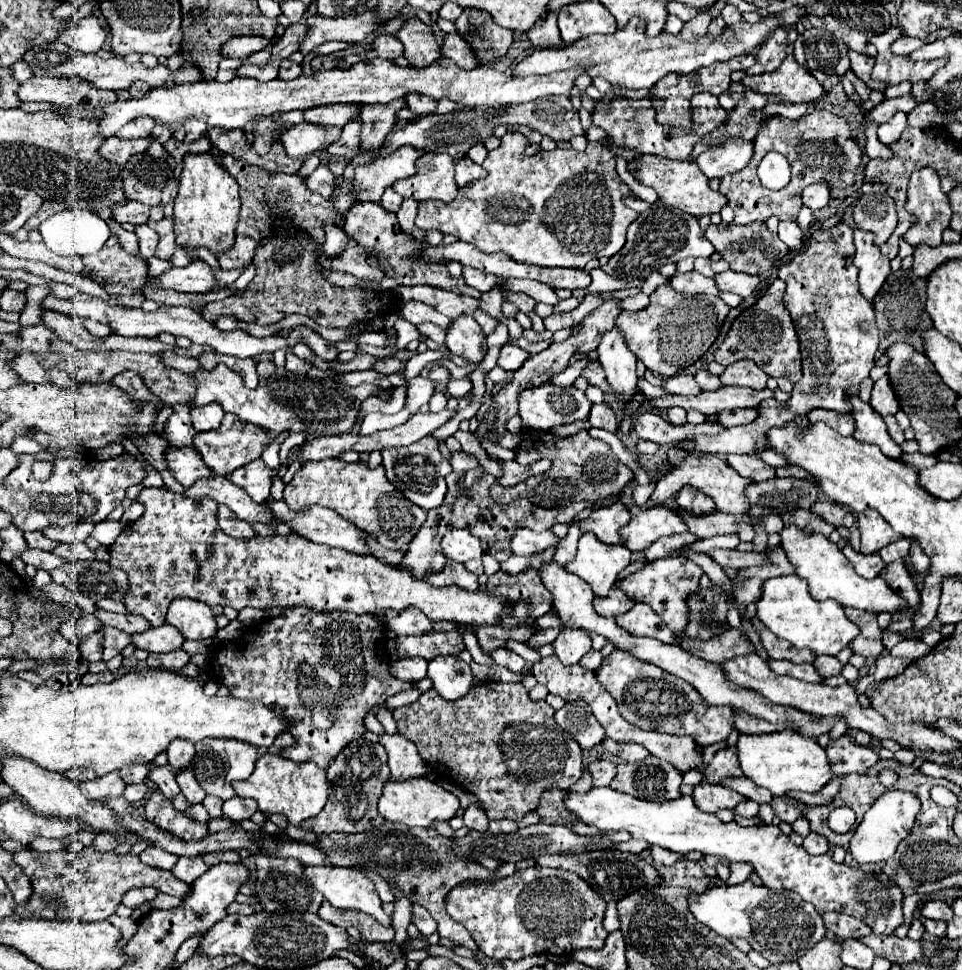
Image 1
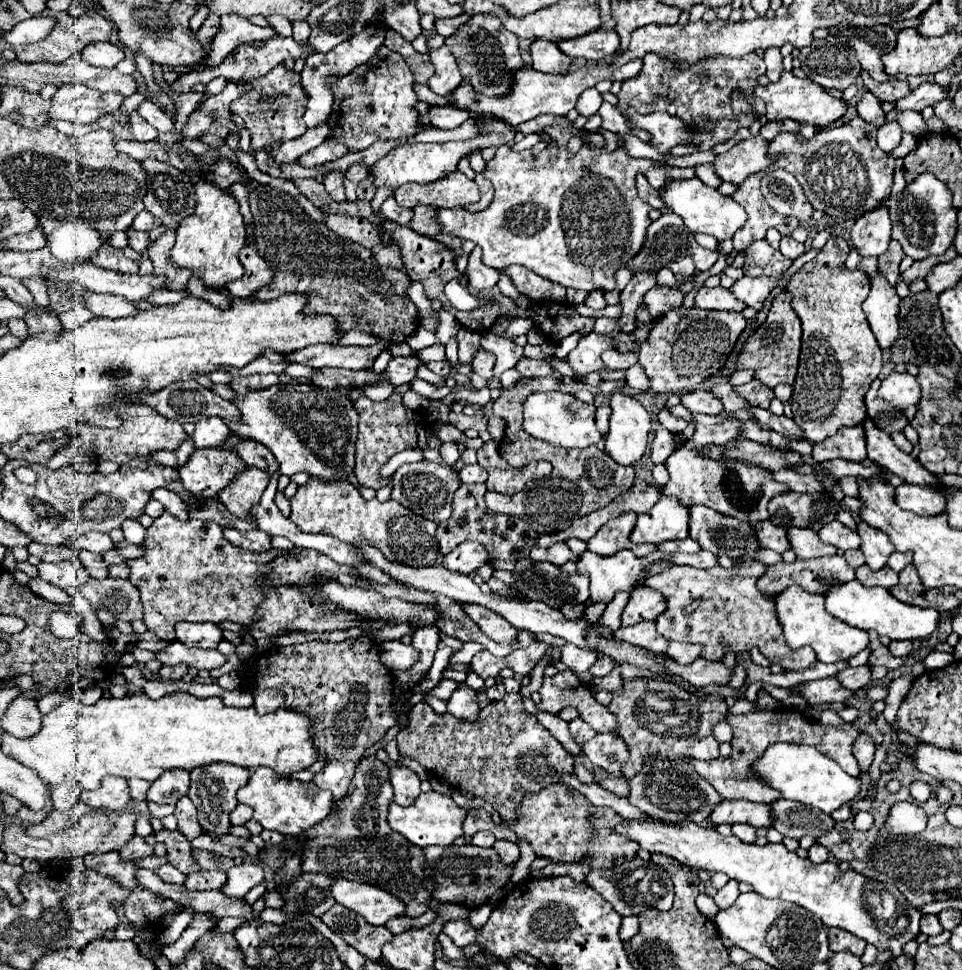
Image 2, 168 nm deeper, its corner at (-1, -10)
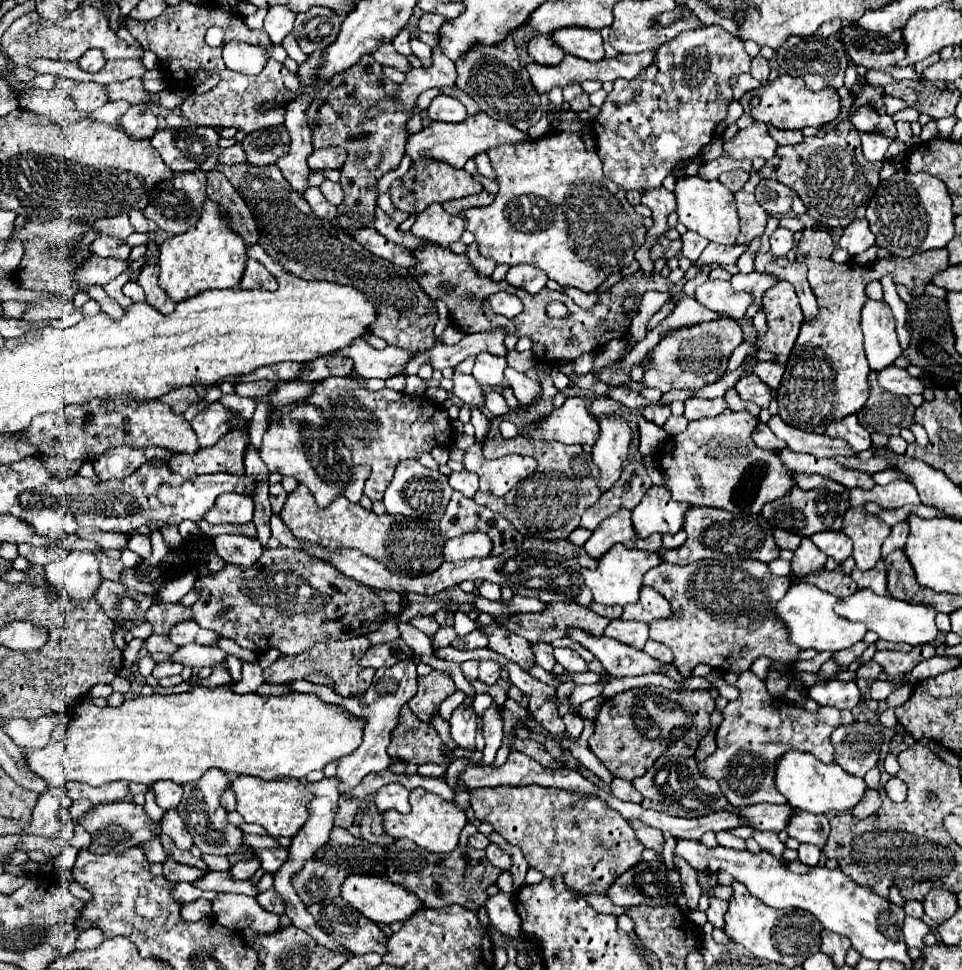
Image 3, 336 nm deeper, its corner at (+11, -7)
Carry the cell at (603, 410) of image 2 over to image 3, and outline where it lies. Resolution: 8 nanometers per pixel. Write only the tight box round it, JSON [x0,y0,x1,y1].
[590,396,620,418]

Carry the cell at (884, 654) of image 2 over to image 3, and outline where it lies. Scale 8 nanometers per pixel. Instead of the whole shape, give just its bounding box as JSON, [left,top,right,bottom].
[872,646,932,676]

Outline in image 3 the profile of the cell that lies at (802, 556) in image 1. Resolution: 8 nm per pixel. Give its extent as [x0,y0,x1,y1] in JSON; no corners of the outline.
[834,590,938,646]

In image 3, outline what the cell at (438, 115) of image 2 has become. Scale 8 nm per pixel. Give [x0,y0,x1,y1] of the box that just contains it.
[428,96,466,122]

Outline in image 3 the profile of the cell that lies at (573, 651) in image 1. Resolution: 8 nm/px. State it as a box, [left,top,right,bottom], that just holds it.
[554,648,588,672]

